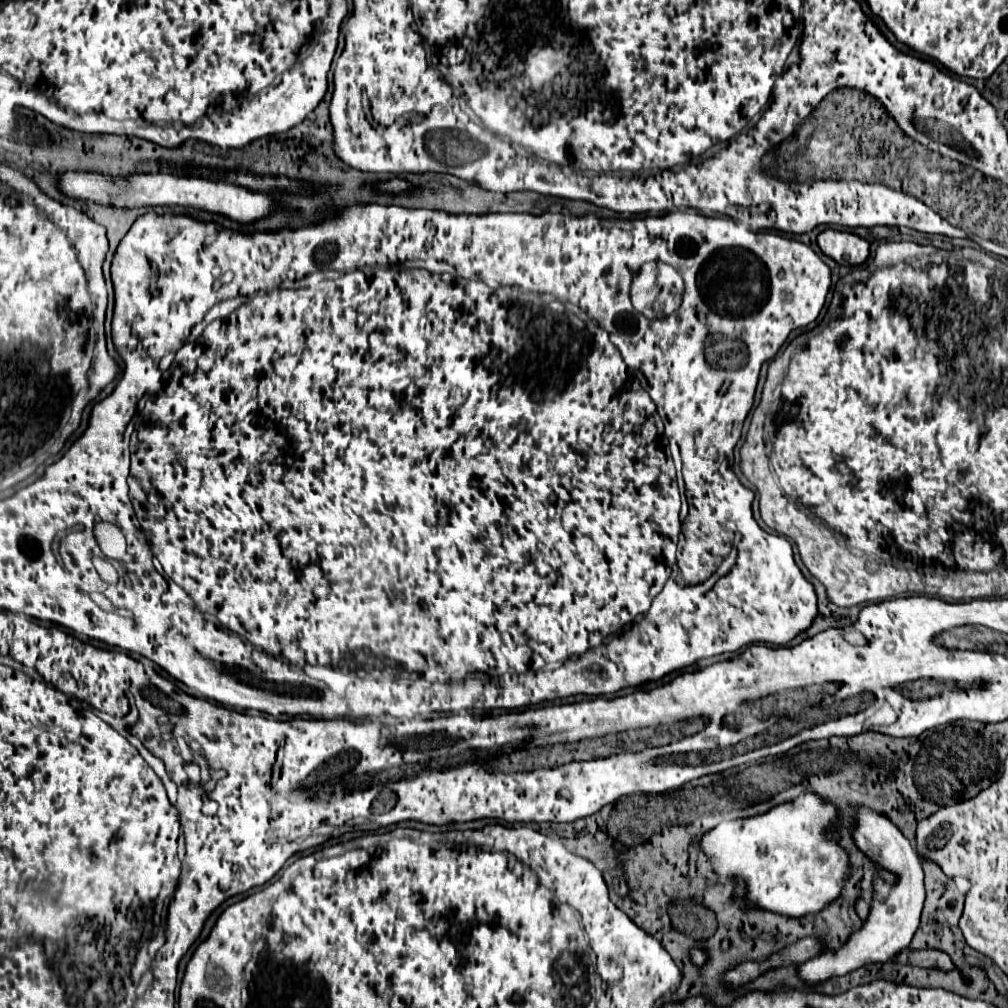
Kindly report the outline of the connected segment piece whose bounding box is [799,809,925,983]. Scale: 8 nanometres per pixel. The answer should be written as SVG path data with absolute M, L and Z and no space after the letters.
M859 809L859 825L853 829L853 839L855 839L855 845L863 849L873 861L877 861L881 869L897 873L899 883L891 887L883 883L879 877L873 879L875 895L873 895L873 907L871 907L869 919L863 923L863 927L855 935L851 935L851 941L845 943L839 951L817 955L815 959L805 961L799 967L799 975L807 983L819 983L829 977L851 973L853 969L865 963L891 961L901 949L905 949L911 943L915 927L919 927L919 915L925 901L925 889L923 889L921 859L917 851L911 847L911 843L889 819L883 819L883 815L875 815L875 811L867 811L867 809Z

